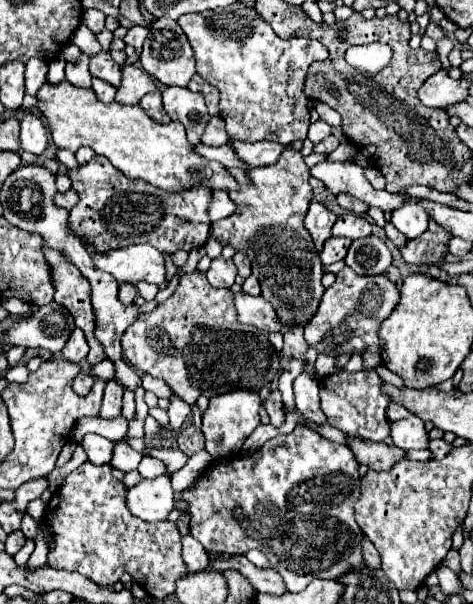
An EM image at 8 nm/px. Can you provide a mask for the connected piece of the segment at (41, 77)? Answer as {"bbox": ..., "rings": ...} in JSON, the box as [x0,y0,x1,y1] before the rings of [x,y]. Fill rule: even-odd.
{"bbox":[26,59,48,95],"rings":[[[32,59],[26,63],[26,93],[34,95],[46,81],[48,63],[40,59]]]}

